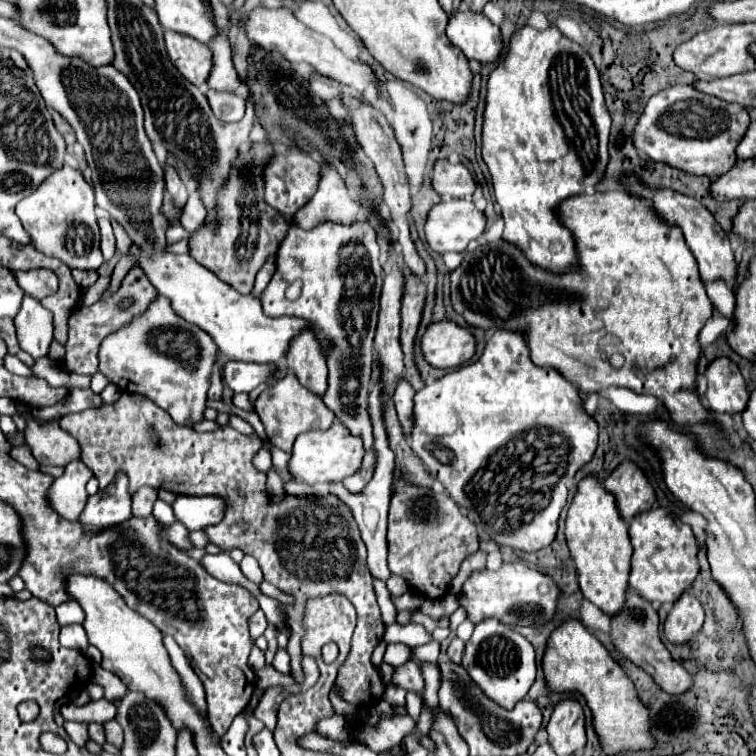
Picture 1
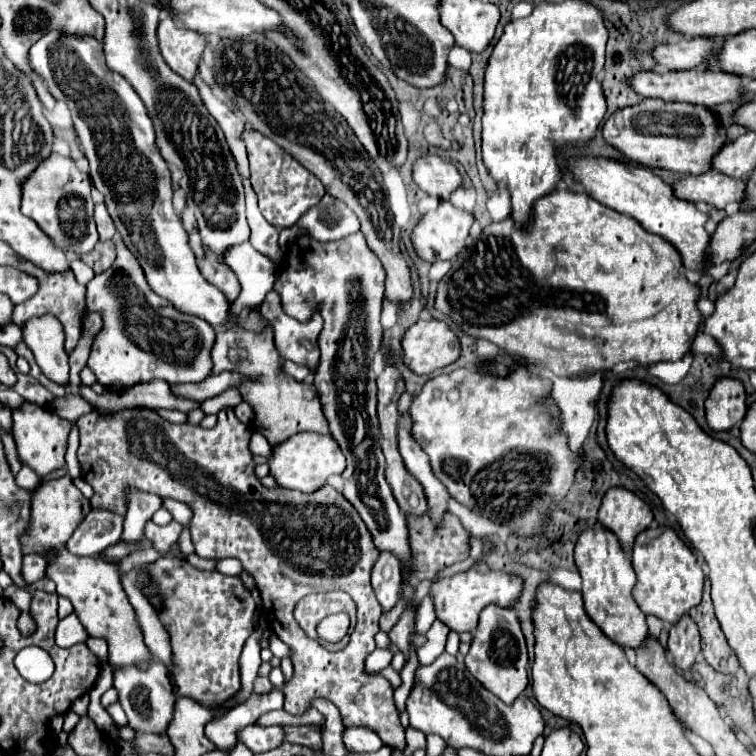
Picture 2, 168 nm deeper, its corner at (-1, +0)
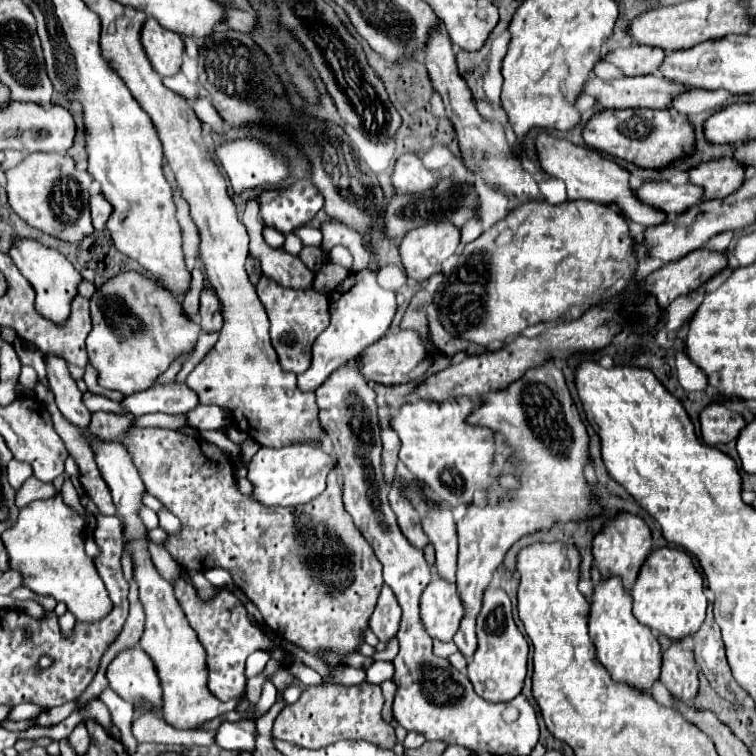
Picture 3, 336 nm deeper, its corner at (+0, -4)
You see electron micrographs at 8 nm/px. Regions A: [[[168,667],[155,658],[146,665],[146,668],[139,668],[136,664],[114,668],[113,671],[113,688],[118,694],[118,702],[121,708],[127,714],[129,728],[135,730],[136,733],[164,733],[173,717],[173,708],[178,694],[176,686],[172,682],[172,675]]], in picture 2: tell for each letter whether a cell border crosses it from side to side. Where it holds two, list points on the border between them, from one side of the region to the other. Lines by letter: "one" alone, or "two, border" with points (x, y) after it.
A: one

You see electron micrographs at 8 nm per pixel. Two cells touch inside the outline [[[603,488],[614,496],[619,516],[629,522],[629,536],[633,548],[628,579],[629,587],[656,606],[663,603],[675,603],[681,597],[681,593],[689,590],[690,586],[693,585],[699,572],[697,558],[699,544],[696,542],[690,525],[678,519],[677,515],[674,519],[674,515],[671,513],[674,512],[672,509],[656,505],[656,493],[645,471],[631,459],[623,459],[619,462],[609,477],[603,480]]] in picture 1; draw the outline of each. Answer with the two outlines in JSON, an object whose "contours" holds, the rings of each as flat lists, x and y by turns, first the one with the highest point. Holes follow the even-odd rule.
{"contours":[[[631,459,619,462,603,480,603,488,614,496,619,516,628,522,656,505,656,493,645,471]],[[653,506,649,512,638,513,629,521,633,553,630,560,629,587,656,606,675,603,681,593,689,590,699,572,699,544,690,525,672,515,672,509]]]}

